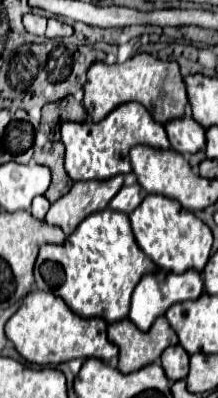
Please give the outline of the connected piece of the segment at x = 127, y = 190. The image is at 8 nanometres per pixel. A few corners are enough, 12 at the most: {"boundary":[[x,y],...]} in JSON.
{"boundary":[[139,183],[121,187],[111,209],[131,213],[141,203]]}

